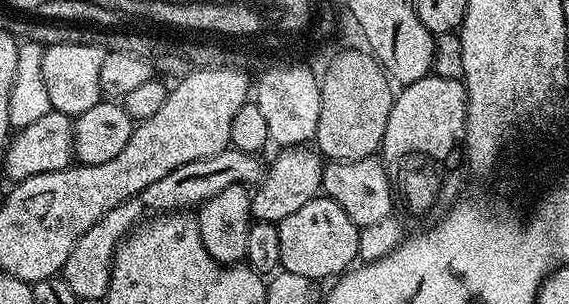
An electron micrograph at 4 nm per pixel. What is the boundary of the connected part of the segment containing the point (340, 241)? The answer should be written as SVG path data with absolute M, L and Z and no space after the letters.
M327 197L307 201L307 205L295 209L291 217L283 217L283 221L277 224L277 232L281 267L310 281L332 280L350 270L358 258L359 228L343 209L339 209L339 205L335 205L335 201Z

